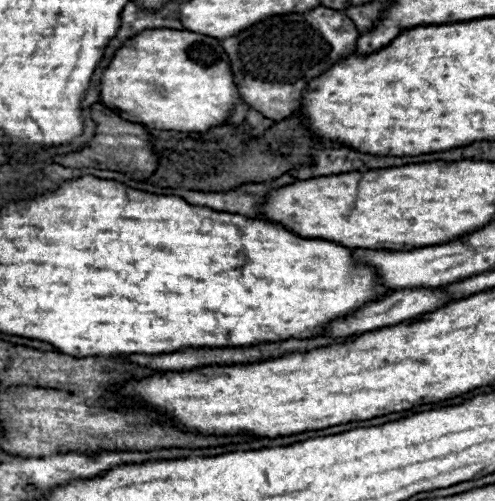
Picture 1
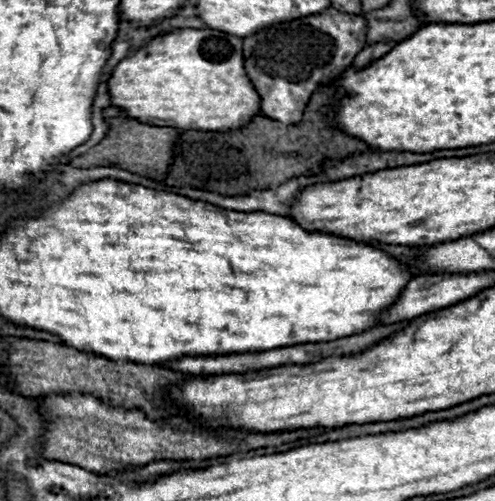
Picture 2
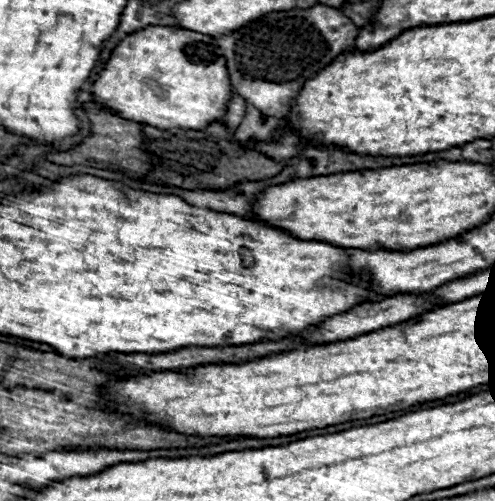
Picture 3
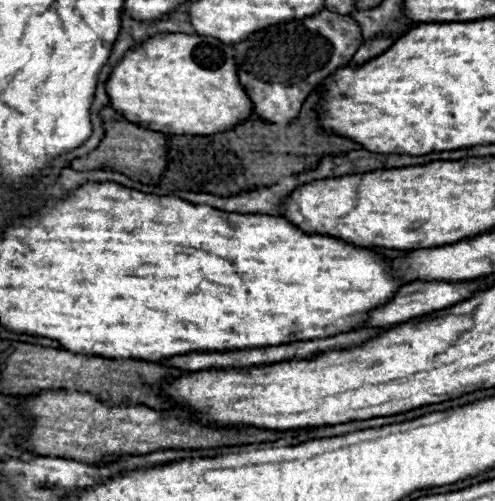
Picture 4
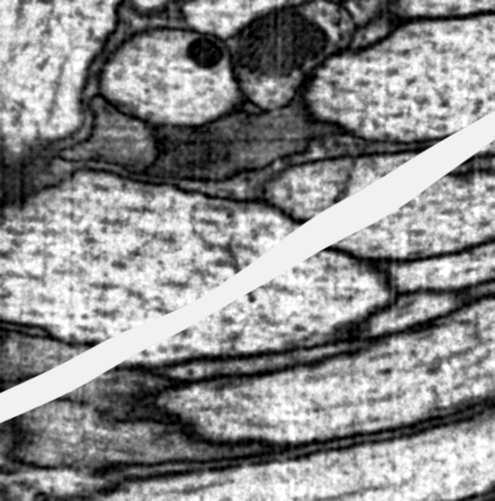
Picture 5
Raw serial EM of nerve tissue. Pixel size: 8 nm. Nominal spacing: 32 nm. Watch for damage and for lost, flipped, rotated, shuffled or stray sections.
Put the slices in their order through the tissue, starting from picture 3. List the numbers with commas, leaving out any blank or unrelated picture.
3, 1, 5, 4, 2

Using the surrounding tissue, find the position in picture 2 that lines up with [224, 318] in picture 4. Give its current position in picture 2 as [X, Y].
[217, 317]

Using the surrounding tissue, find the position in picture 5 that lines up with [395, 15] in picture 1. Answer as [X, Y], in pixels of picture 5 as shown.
[391, 8]

